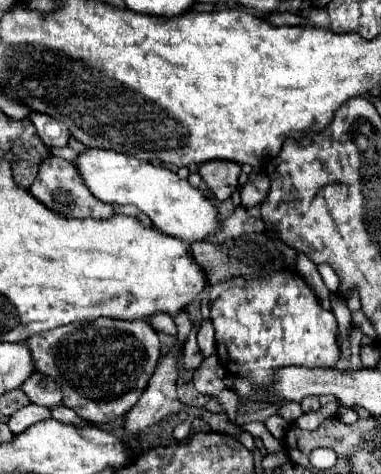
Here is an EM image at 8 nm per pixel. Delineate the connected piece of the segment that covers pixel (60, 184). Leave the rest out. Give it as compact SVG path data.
M47 156L45 160L41 160L37 180L29 188L29 192L33 194L35 200L43 202L43 206L47 206L49 210L53 210L65 218L81 218L81 220L83 218L97 218L97 220L103 220L103 218L111 218L115 214L111 204L99 202L87 190L87 186L83 186L83 180L79 178L75 166L69 160L63 160L57 156Z

